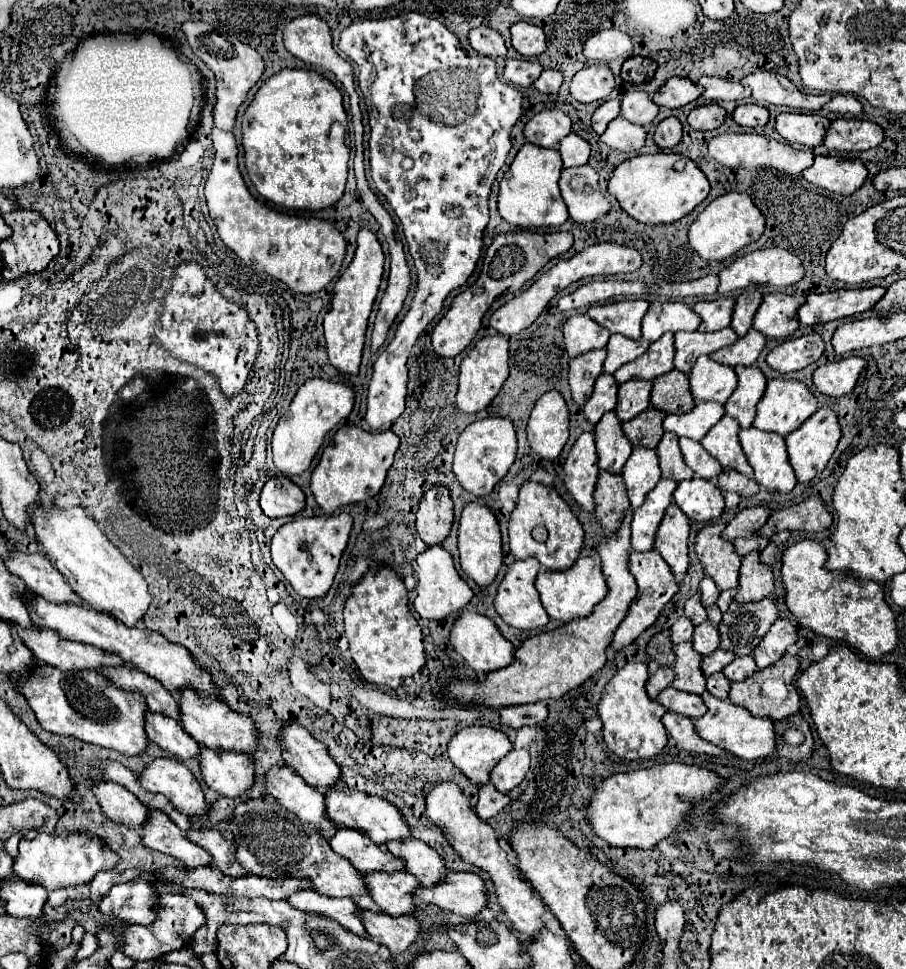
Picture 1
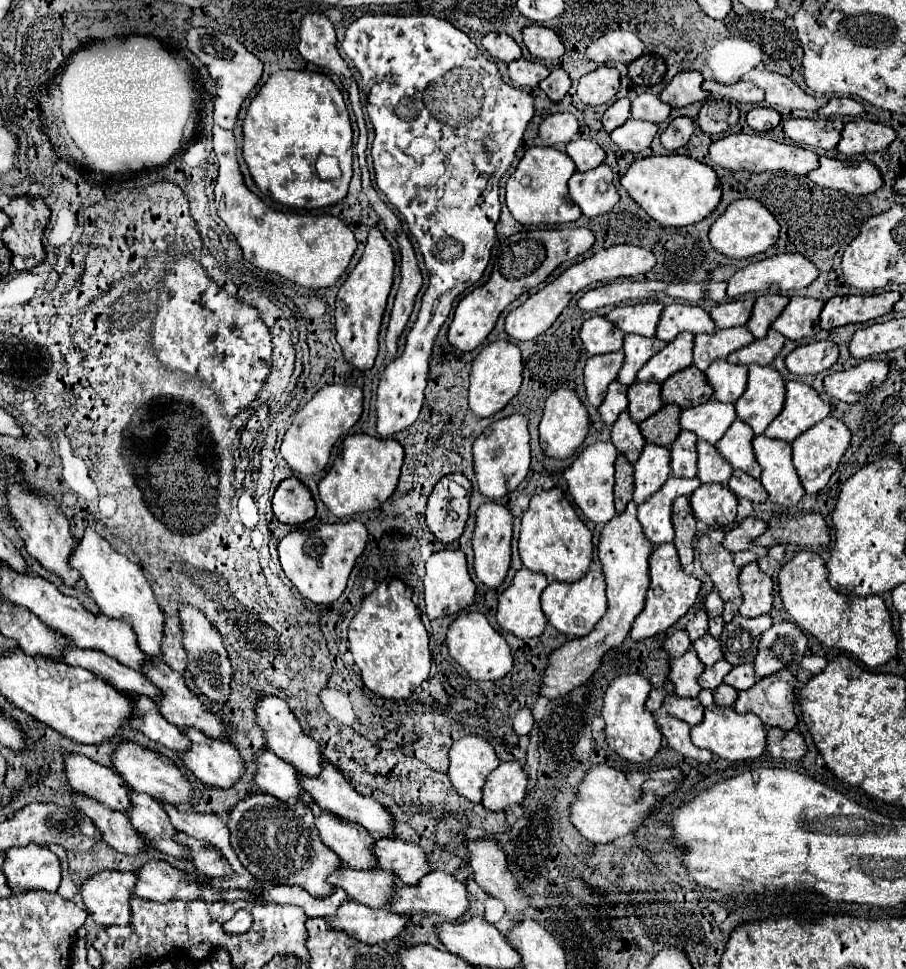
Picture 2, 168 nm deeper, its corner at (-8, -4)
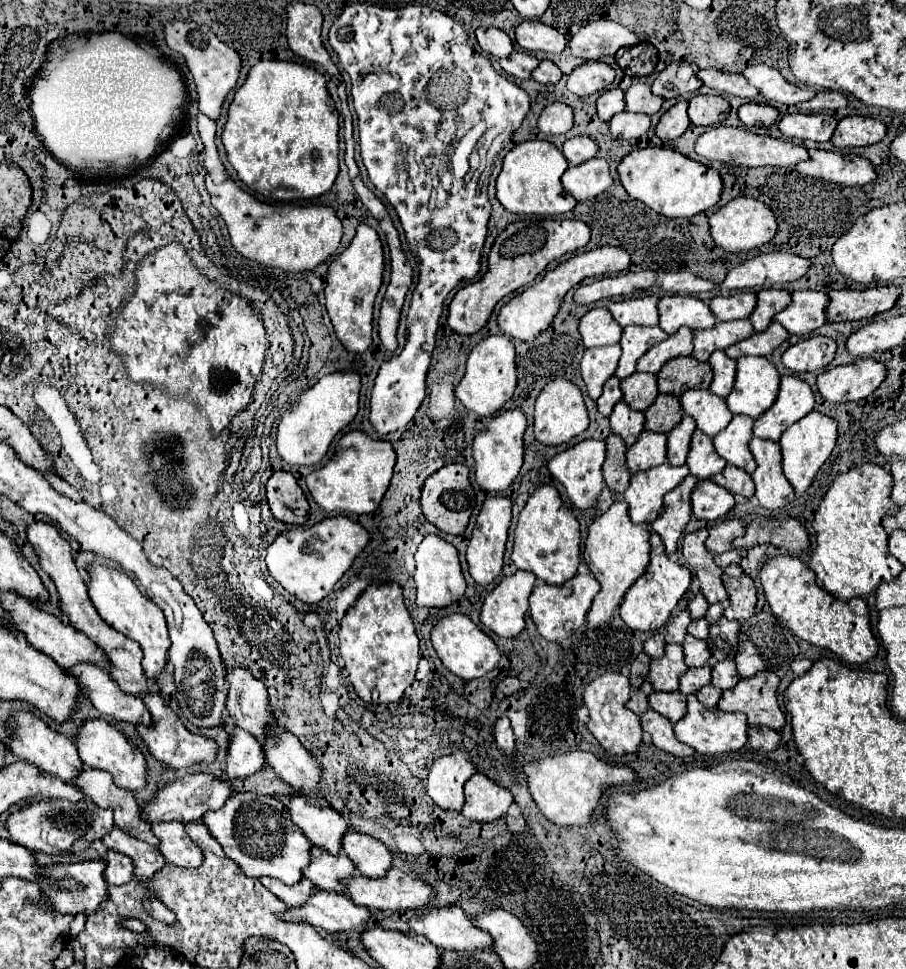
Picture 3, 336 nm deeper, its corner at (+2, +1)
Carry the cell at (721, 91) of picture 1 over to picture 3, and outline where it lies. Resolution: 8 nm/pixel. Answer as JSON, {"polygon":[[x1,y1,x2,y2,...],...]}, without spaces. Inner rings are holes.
{"polygon":[[702,69,702,71,698,71,698,77,706,87,712,87,712,89,716,89,720,93,738,95,738,97,746,97,746,99,754,99,758,95,758,89,748,85,748,81,744,79,742,73]]}

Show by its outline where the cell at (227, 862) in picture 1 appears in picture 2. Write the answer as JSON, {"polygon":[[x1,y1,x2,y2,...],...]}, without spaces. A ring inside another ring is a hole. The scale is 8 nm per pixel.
{"polygon":[[176,832,174,840,192,850,192,862,198,874,208,876,208,878,230,878,232,876,232,866,228,864,228,860,220,854,220,850,212,850,208,842,188,838,184,832]]}

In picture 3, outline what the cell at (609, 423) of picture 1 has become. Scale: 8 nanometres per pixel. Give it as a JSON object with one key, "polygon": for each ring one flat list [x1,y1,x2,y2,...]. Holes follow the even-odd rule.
{"polygon":[[620,401,610,415,610,425,612,425,612,433,620,435,630,447,636,443,636,439,644,431,644,413,634,411,624,401]]}

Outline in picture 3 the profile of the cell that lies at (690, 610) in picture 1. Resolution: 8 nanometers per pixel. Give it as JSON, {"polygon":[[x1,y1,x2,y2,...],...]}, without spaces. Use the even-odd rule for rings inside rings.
{"polygon":[[680,611,678,615,674,615,668,625,666,625,666,641,668,643,682,643,686,637,686,627,690,625,690,613,688,611]]}

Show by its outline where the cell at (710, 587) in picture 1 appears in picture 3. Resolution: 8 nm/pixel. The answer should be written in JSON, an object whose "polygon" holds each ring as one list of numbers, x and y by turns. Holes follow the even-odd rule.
{"polygon":[[698,593,692,601,690,601,690,605,688,605,688,613,690,613,690,617,696,621,696,619,700,619,700,617,704,617,706,615,706,609,708,609,708,601,702,597,702,593]]}

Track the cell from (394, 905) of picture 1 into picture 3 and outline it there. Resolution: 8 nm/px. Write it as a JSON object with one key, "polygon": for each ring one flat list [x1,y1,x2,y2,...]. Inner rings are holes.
{"polygon":[[320,847,310,849,310,865,302,869,302,875,308,877,318,889,344,893,340,879,354,875,354,863,346,855,332,855]]}

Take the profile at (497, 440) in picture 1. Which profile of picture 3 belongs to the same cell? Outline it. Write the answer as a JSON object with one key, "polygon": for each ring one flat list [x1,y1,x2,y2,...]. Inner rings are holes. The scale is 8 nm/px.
{"polygon":[[510,409,504,411,502,415,494,417,484,431,480,431,474,439,474,461,476,461,476,483,486,489,486,491,506,491,512,481,516,479,520,467,522,467,522,457,524,457,524,443,522,435,526,429,526,417,520,409]]}

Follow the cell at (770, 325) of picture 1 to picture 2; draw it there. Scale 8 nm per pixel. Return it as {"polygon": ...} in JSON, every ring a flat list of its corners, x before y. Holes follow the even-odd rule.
{"polygon":[[792,296,782,314,772,322,772,328,788,340,810,338,818,330,818,316,822,312,824,300]]}

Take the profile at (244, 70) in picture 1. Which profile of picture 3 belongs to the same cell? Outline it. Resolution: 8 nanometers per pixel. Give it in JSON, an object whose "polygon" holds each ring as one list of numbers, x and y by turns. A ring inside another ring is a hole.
{"polygon":[[168,21,164,23,164,39,172,51,184,55,186,59,186,67,192,73,198,91,198,109,216,121,220,117,220,107,224,103,224,97,238,81,240,55,228,45,224,45,222,41,218,41,218,37,206,25,198,25,198,23]]}

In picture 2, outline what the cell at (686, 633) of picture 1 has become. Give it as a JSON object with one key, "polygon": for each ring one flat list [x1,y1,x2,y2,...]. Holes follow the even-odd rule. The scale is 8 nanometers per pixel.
{"polygon":[[676,630,676,632,664,642,664,648,668,650,668,654,670,654,672,658,682,656,690,646,692,646,692,642,690,642,686,630]]}

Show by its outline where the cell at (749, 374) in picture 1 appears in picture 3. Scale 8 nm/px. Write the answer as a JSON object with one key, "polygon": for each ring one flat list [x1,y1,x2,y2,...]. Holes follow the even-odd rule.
{"polygon":[[742,357,738,359,736,383,730,393,728,409,732,413,758,419,772,407,778,395,780,375,766,357]]}

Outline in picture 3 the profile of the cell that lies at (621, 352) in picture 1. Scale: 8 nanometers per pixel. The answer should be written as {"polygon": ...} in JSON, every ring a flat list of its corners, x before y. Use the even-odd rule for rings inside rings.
{"polygon":[[624,327,620,345,622,345,622,357,616,369,616,375,620,379,626,379,636,371,636,361,656,343,664,341,668,337,666,331,660,327]]}

